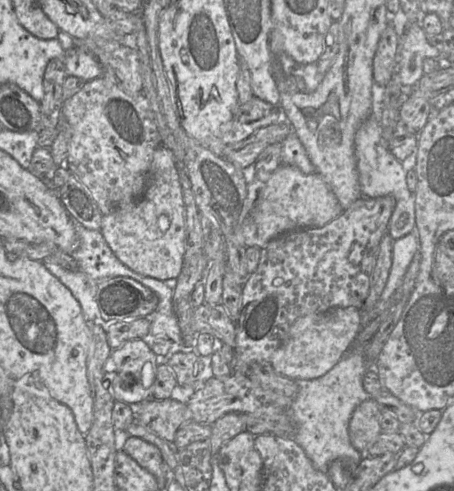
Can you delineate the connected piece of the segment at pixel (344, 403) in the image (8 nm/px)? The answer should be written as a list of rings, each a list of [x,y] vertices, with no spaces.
[[[349,349],[324,375],[314,379],[295,380],[298,391],[289,407],[294,425],[292,437],[313,466],[325,474],[330,463],[336,459],[350,458],[359,463],[365,455],[351,445],[348,425],[354,409],[369,397],[363,388],[362,379],[370,367],[373,367],[373,363],[366,359],[361,349]]]

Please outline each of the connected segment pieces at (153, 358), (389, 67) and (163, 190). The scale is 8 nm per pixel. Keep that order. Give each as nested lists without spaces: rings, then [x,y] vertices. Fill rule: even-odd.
[[[143,339],[128,340],[119,348],[113,349],[104,363],[105,380],[108,381],[108,390],[114,400],[129,404],[138,403],[150,398],[151,386],[156,377],[158,357]]]
[[[389,21],[382,32],[377,51],[373,60],[373,77],[376,86],[385,87],[397,72],[398,65],[398,35]]]
[[[159,145],[148,172],[148,183],[136,200],[103,215],[100,232],[114,255],[134,272],[161,281],[176,279],[185,253],[185,206],[178,163],[173,153]]]

